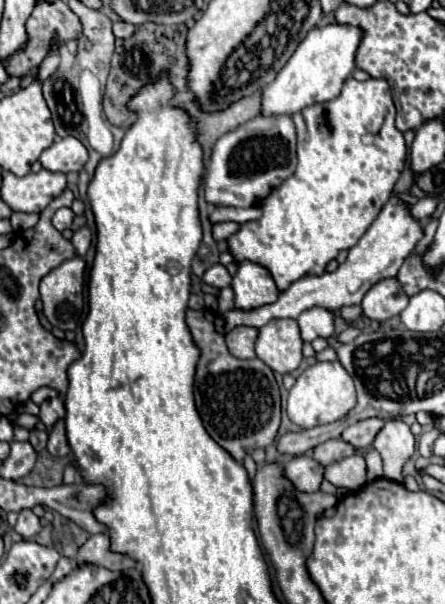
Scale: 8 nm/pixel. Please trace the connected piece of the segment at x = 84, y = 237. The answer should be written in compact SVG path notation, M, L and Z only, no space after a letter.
M82 227L82 229L78 229L76 233L74 233L74 237L72 237L72 245L76 247L76 251L78 251L78 255L86 255L86 251L88 251L88 247L90 247L90 243L92 243L92 231L90 231L90 227Z

